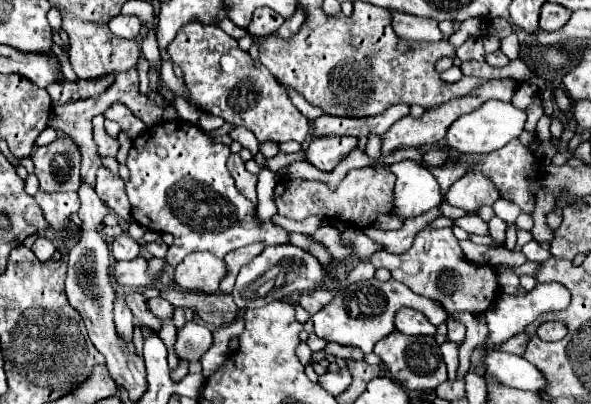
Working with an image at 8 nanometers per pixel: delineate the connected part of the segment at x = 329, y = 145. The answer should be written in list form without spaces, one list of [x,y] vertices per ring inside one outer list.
[[[316,137],[304,151],[304,161],[320,171],[332,171],[356,145],[356,137]]]

